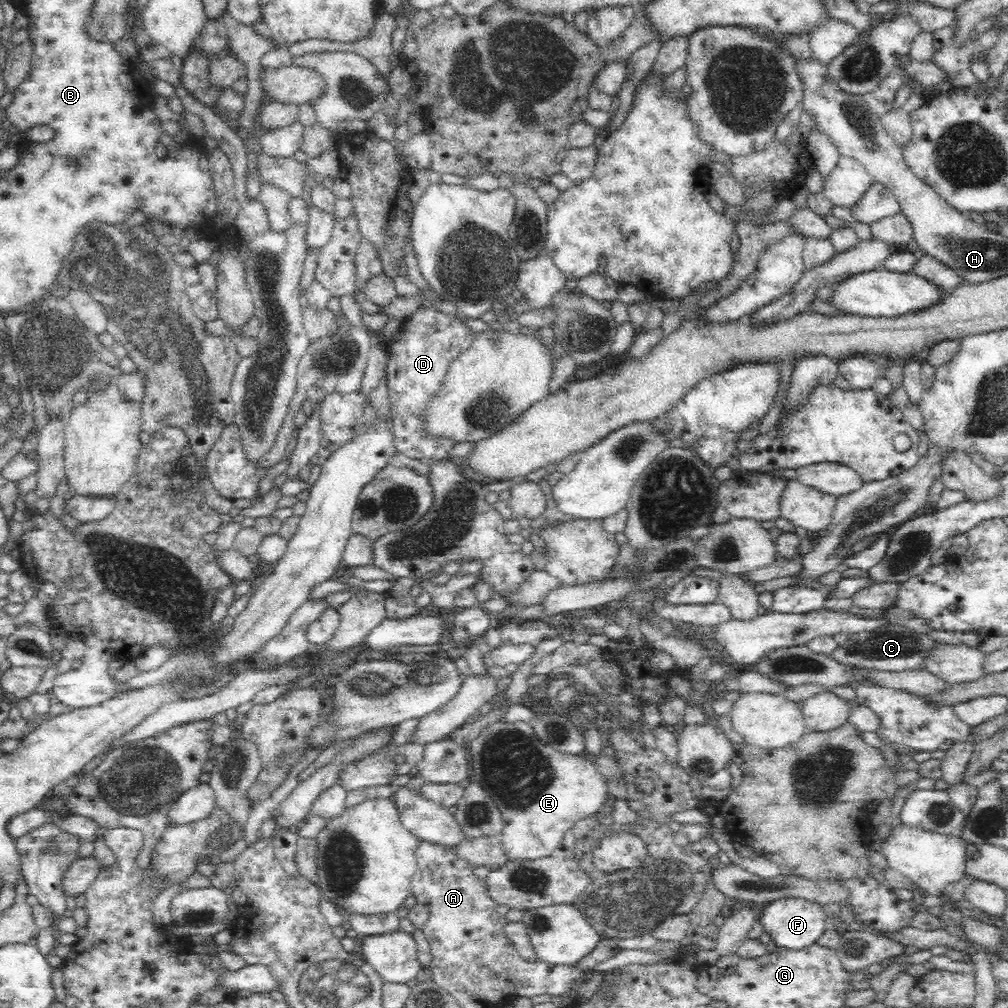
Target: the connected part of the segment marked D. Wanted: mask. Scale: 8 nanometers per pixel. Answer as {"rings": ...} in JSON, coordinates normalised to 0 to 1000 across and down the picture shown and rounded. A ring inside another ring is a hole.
{"rings":[[[417,306],[401,319],[395,337],[385,340],[383,349],[384,392],[386,393],[389,413],[391,415],[392,443],[394,448],[428,459],[444,455],[443,447],[450,442],[450,438],[433,437],[419,434],[413,429],[415,412],[421,408],[422,401],[429,391],[437,385],[445,361],[468,343],[470,331],[449,312],[440,312],[430,306]]]}

